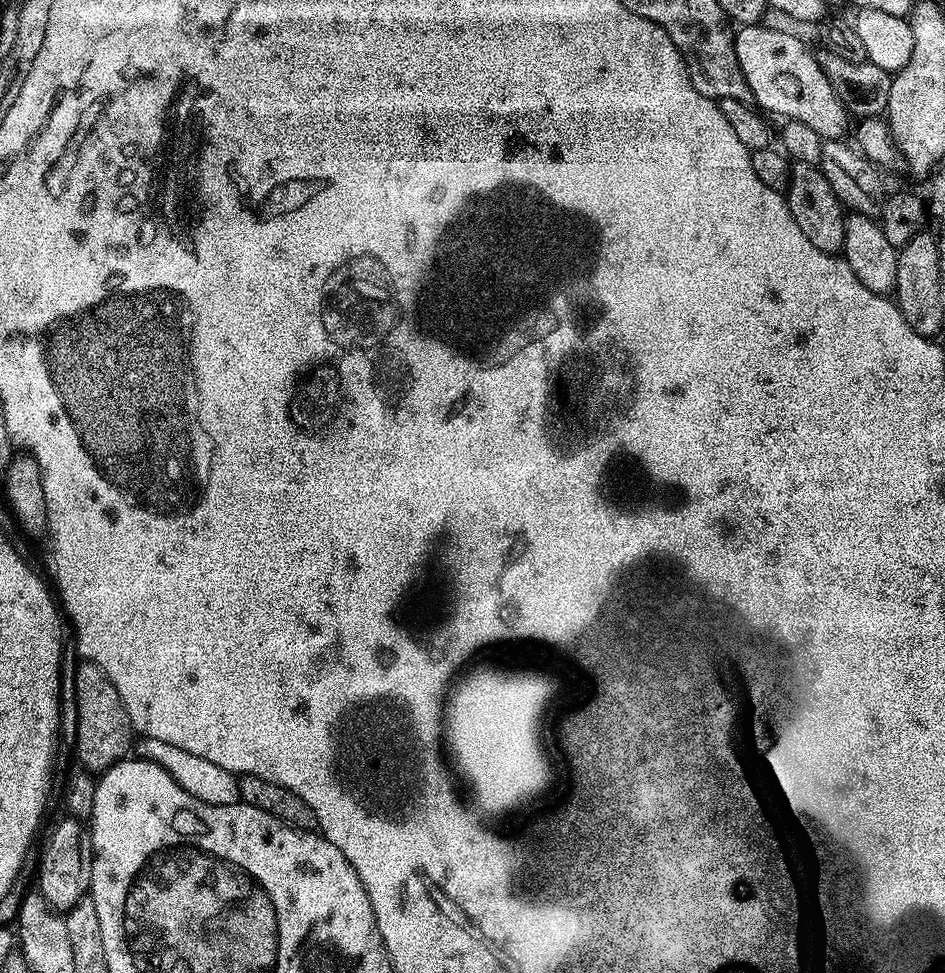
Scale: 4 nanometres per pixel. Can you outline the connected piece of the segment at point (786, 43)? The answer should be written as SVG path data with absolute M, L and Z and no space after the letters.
M746 24L735 33L738 63L740 63L746 82L749 84L751 99L765 113L777 112L784 120L806 122L806 126L810 126L810 130L814 130L825 140L841 139L845 135L844 131L848 128L850 113L838 98L834 86L830 86L822 66L816 61L816 52L808 49L792 32L783 32L780 28L764 27L760 24Z

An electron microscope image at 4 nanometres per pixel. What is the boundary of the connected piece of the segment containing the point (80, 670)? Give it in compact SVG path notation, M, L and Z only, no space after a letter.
M87 662L76 665L76 756L85 773L102 774L129 755L134 744L134 729L118 698L118 690L98 666Z

